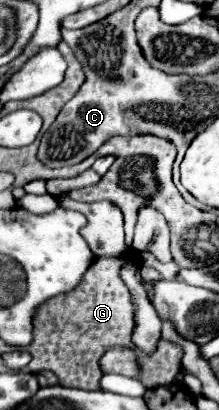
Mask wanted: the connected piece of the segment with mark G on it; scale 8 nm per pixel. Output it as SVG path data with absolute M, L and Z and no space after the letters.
M110 257L97 258L84 274L82 282L72 291L72 295L56 295L56 299L50 299L48 303L42 303L36 309L36 321L34 321L34 333L32 333L32 343L24 347L30 355L32 361L22 369L24 373L38 373L38 371L52 371L58 375L60 385L64 387L76 387L76 389L100 389L100 379L102 379L102 369L100 369L100 359L110 347L132 348L131 334L134 321L134 305L130 301L128 291L119 291L119 280L121 267L128 262L119 262Z

